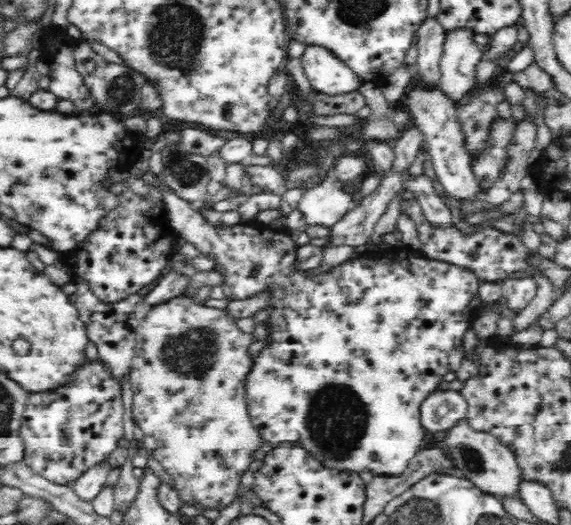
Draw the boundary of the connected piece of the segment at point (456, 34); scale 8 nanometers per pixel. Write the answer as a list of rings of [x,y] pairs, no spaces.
[[[468,26],[449,29],[440,58],[438,87],[452,99],[462,99],[474,81],[474,67],[484,57],[484,50],[474,41],[476,32]]]

